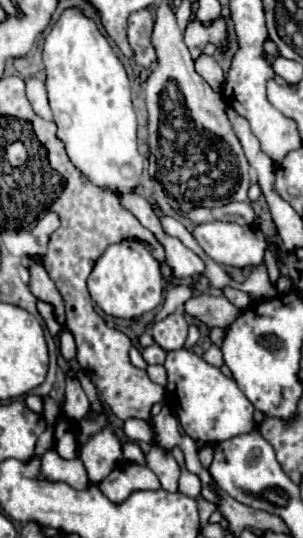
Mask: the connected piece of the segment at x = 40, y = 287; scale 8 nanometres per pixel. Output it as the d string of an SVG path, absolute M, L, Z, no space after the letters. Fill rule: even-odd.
M33 257L31 265L29 265L29 275L31 275L31 279L29 279L29 289L31 289L31 293L37 295L37 299L43 299L43 301L55 305L55 315L57 315L59 323L63 325L63 323L65 323L63 299L61 299L55 283L53 283L51 277L47 275L43 263L41 263L37 257Z

